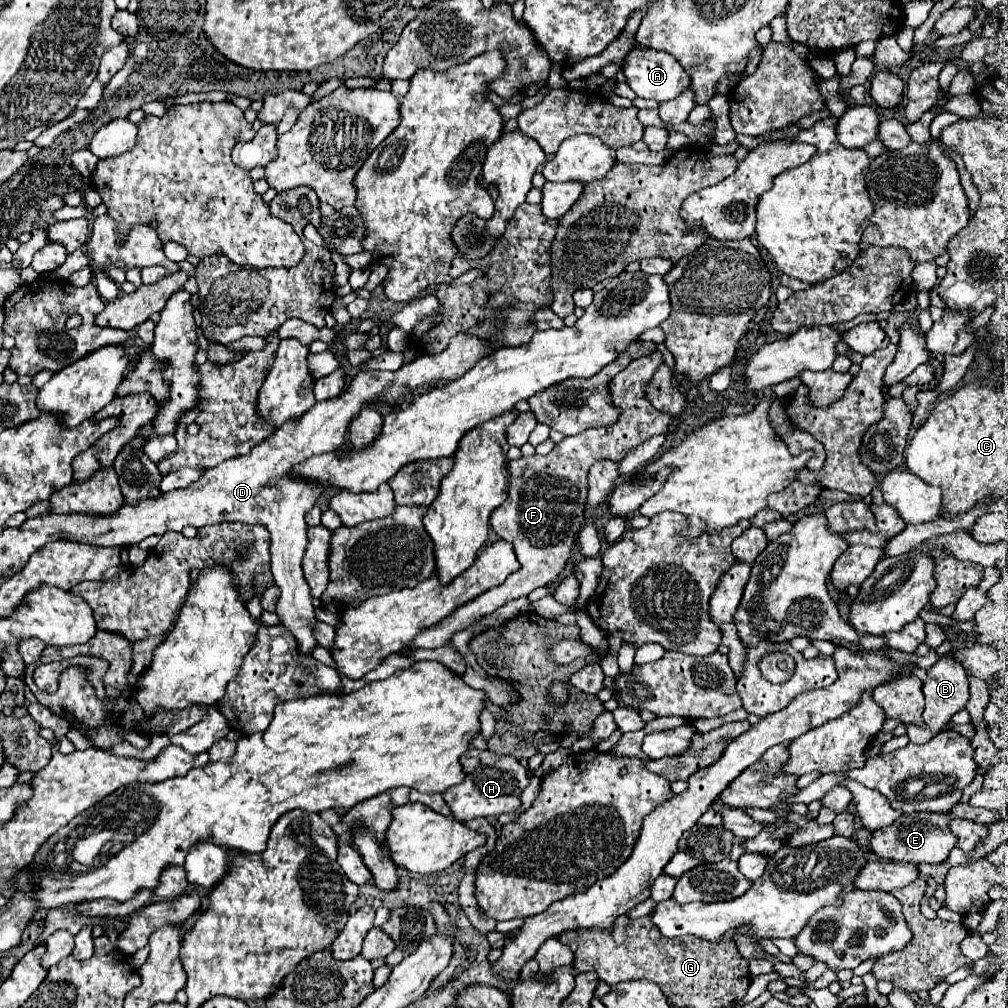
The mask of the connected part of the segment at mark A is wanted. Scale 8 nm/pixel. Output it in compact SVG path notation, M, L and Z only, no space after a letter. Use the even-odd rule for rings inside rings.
M642 46L629 53L623 70L627 74L627 84L639 98L653 98L657 102L675 98L691 80L671 54L657 54Z

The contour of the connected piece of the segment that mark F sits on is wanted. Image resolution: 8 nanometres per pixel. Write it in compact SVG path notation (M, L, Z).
M655 350L649 356L633 360L623 372L619 372L611 382L611 398L623 408L623 418L609 428L591 428L587 432L567 436L563 442L555 446L555 450L547 456L537 454L521 456L519 460L509 462L509 496L507 500L493 510L491 526L493 532L515 546L517 560L521 570L509 576L501 586L483 592L475 600L457 608L453 616L445 618L429 632L421 632L415 636L411 648L439 648L445 646L457 630L467 628L477 618L495 612L505 606L509 600L531 594L539 586L547 586L559 578L563 568L571 562L573 550L577 544L577 534L585 522L585 500L587 500L587 472L595 462L613 460L619 464L627 452L635 446L643 444L647 438L655 434L665 434L671 422L669 414L663 414L653 408L647 396L647 386L653 380L653 374L663 362L663 354Z

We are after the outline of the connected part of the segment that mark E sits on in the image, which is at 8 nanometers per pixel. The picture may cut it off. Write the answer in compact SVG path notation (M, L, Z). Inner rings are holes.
M913 812L911 816L901 816L897 824L873 832L871 850L885 860L913 862L913 864L941 864L949 858L949 852L957 846L957 836L949 832L951 814L939 812Z

